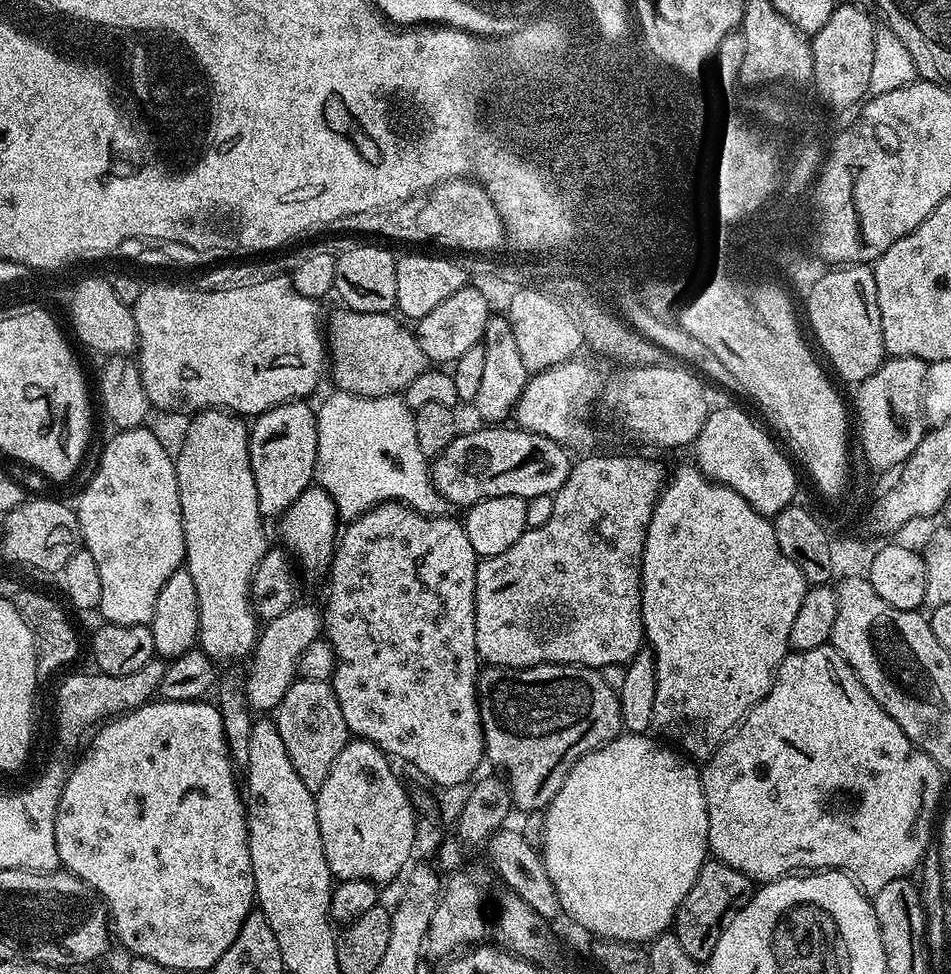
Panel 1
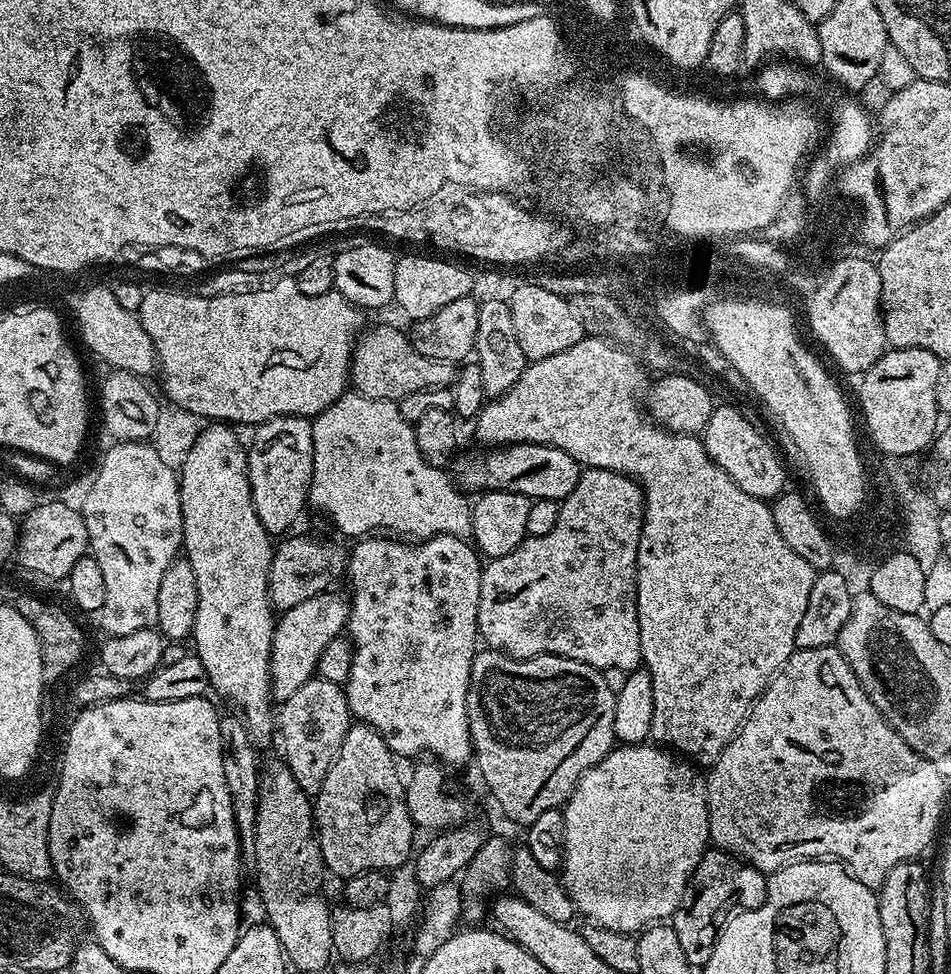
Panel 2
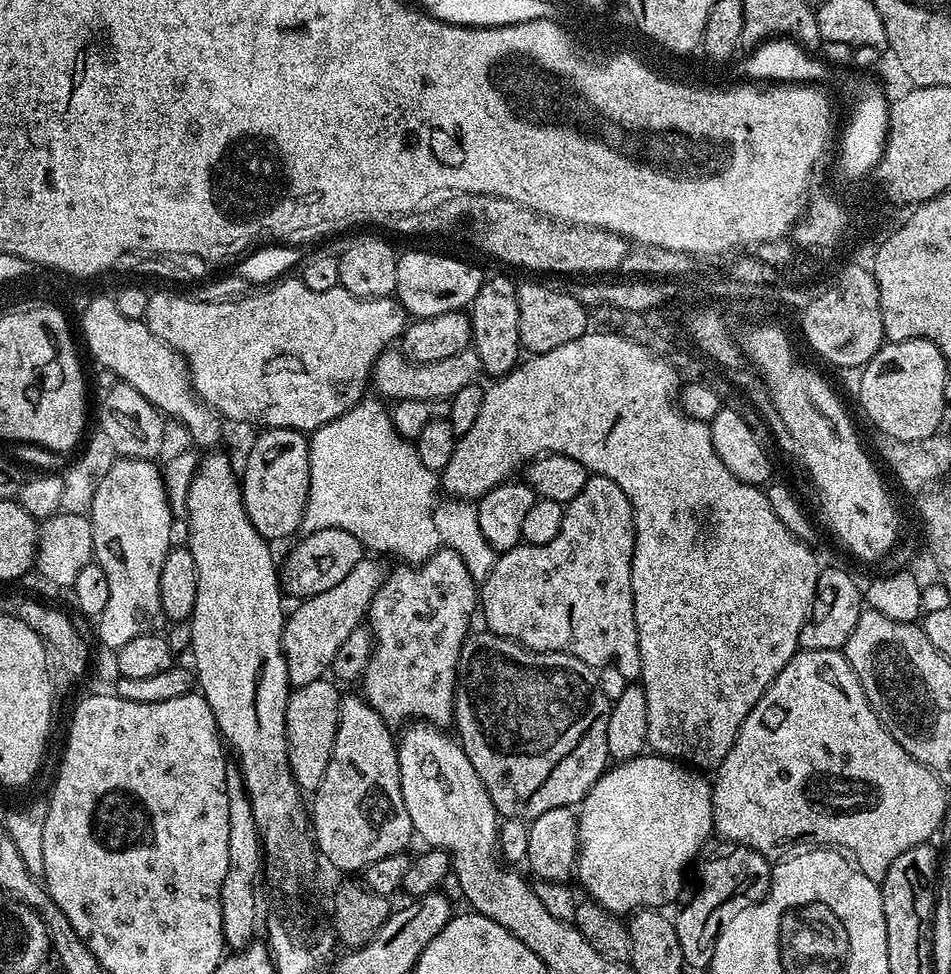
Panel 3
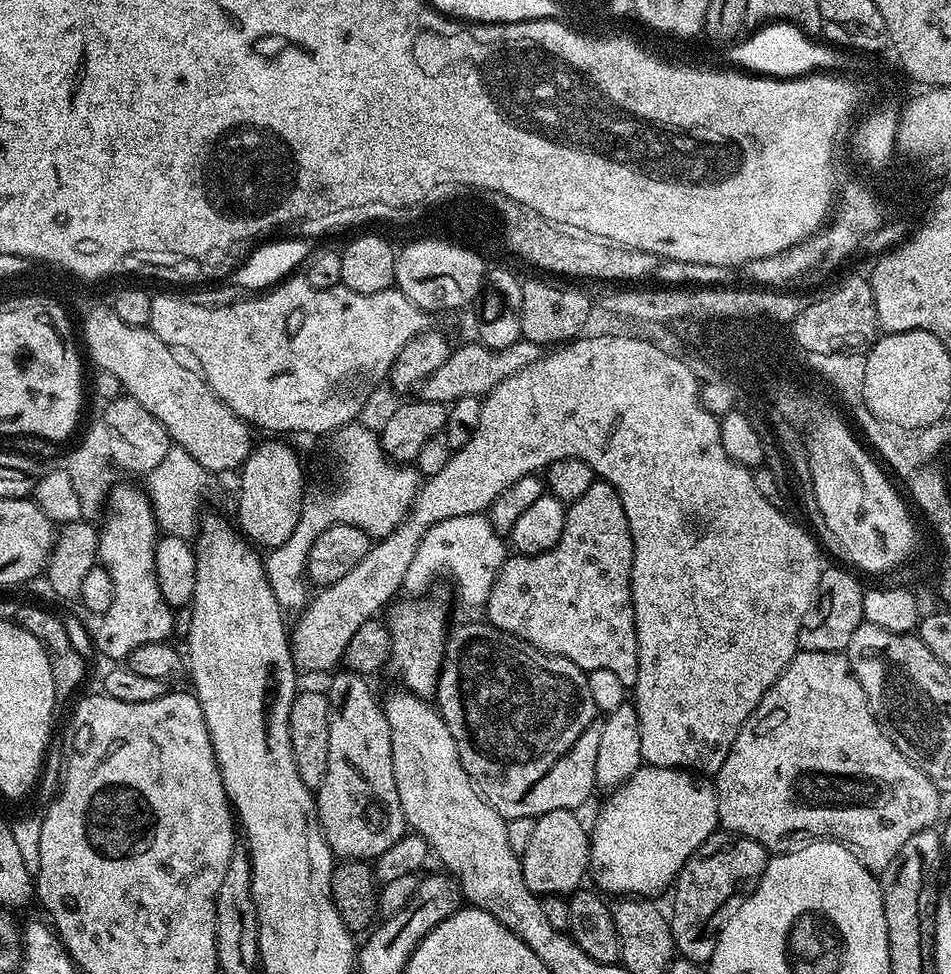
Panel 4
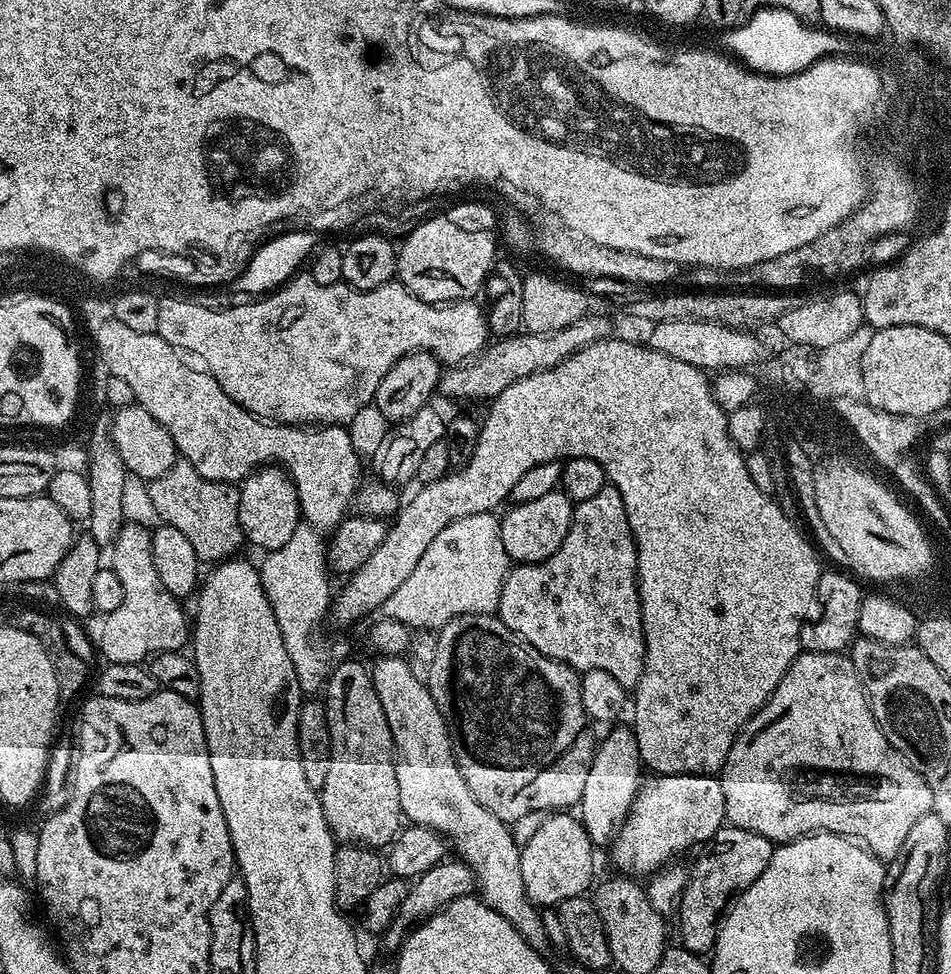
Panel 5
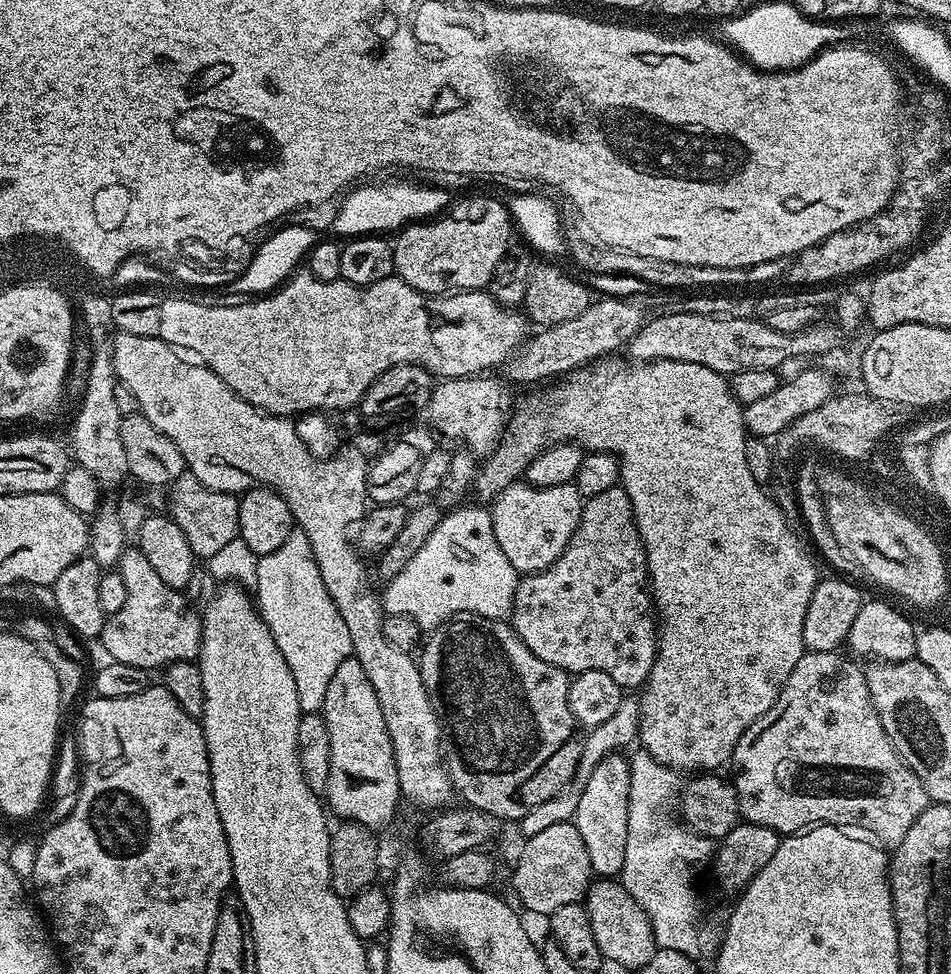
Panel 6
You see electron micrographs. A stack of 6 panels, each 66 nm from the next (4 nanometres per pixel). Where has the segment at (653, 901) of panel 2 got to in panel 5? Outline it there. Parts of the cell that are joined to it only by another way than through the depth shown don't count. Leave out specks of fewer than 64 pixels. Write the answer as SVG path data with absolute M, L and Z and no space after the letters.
M661 776L655 777L656 784L645 783L636 793L636 801L628 811L624 825L617 832L615 840L610 845L612 860L616 863L615 871L627 874L632 878L651 877L661 871L665 866L671 865L672 860L679 852L687 848L695 849L703 846L713 839L719 828L725 827L724 811L726 810L726 798L722 794L722 786L716 776Z

